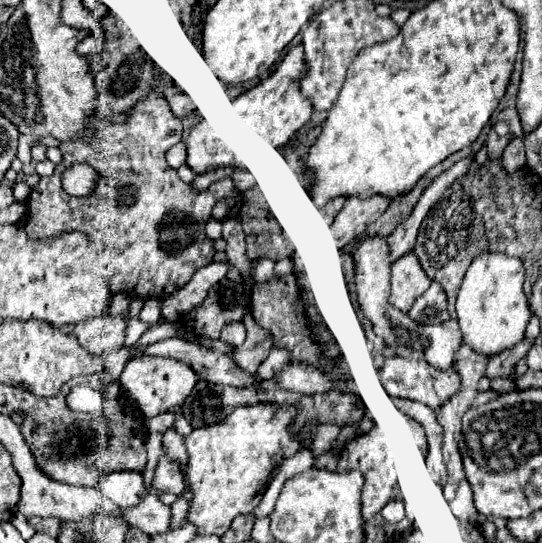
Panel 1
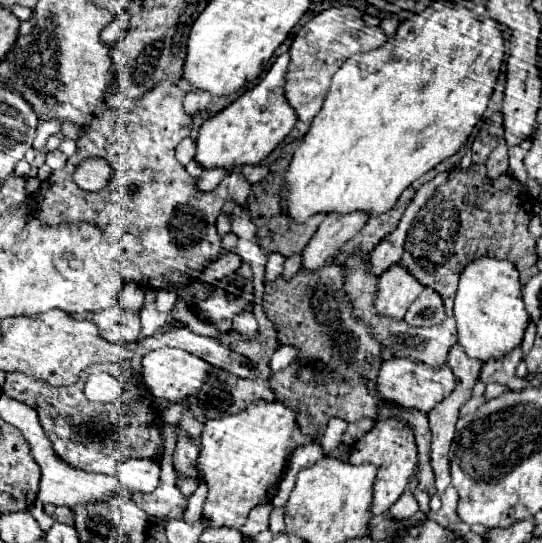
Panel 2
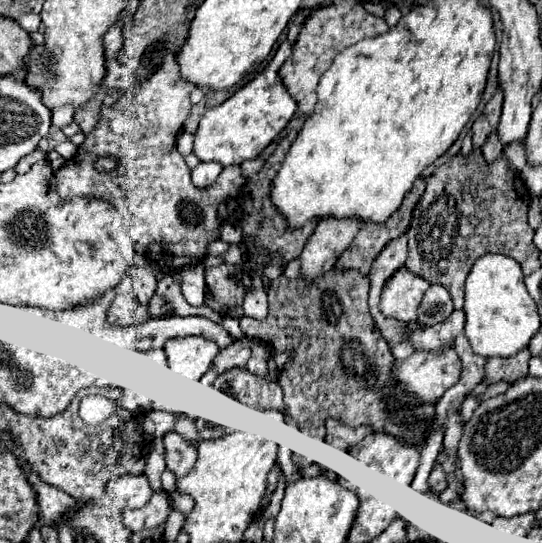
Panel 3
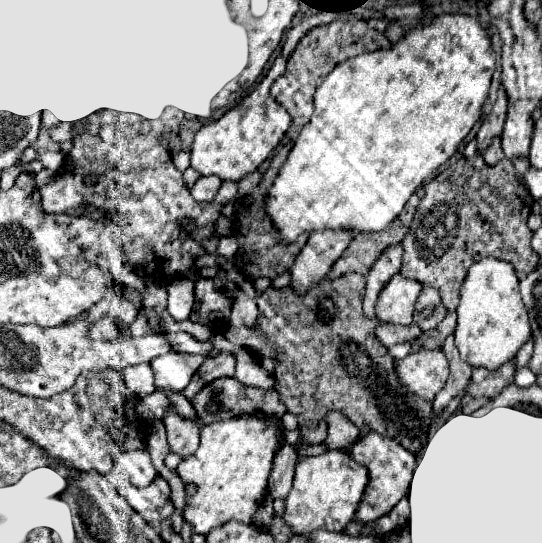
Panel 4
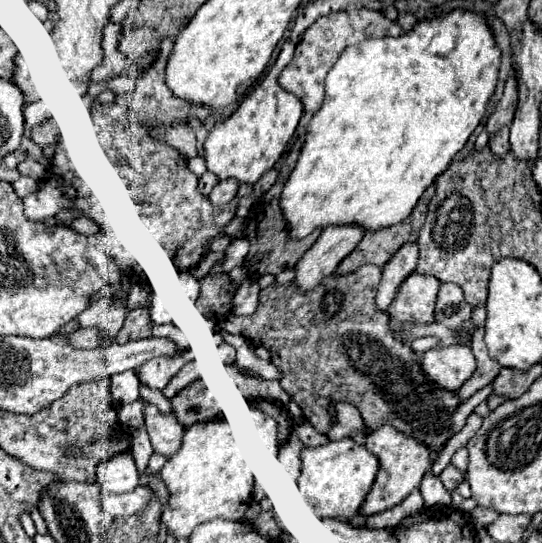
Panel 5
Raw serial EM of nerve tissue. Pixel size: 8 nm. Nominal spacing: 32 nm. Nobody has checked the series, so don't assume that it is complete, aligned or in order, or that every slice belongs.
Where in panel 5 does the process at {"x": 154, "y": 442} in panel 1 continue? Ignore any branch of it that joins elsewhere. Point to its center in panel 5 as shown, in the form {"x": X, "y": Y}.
{"x": 120, "y": 506}

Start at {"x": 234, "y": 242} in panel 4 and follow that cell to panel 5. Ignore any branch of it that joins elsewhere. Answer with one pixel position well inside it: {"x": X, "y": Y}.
{"x": 235, "y": 255}

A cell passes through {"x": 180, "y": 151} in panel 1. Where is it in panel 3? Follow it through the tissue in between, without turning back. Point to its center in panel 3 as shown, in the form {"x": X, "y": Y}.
{"x": 185, "y": 142}

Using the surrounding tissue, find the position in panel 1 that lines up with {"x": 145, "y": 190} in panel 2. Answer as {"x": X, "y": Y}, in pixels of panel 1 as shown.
{"x": 136, "y": 196}

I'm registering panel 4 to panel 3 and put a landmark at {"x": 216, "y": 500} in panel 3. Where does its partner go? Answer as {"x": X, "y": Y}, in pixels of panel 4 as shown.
{"x": 222, "y": 485}

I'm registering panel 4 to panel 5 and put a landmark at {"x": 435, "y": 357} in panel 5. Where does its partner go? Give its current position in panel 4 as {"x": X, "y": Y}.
{"x": 413, "y": 361}

